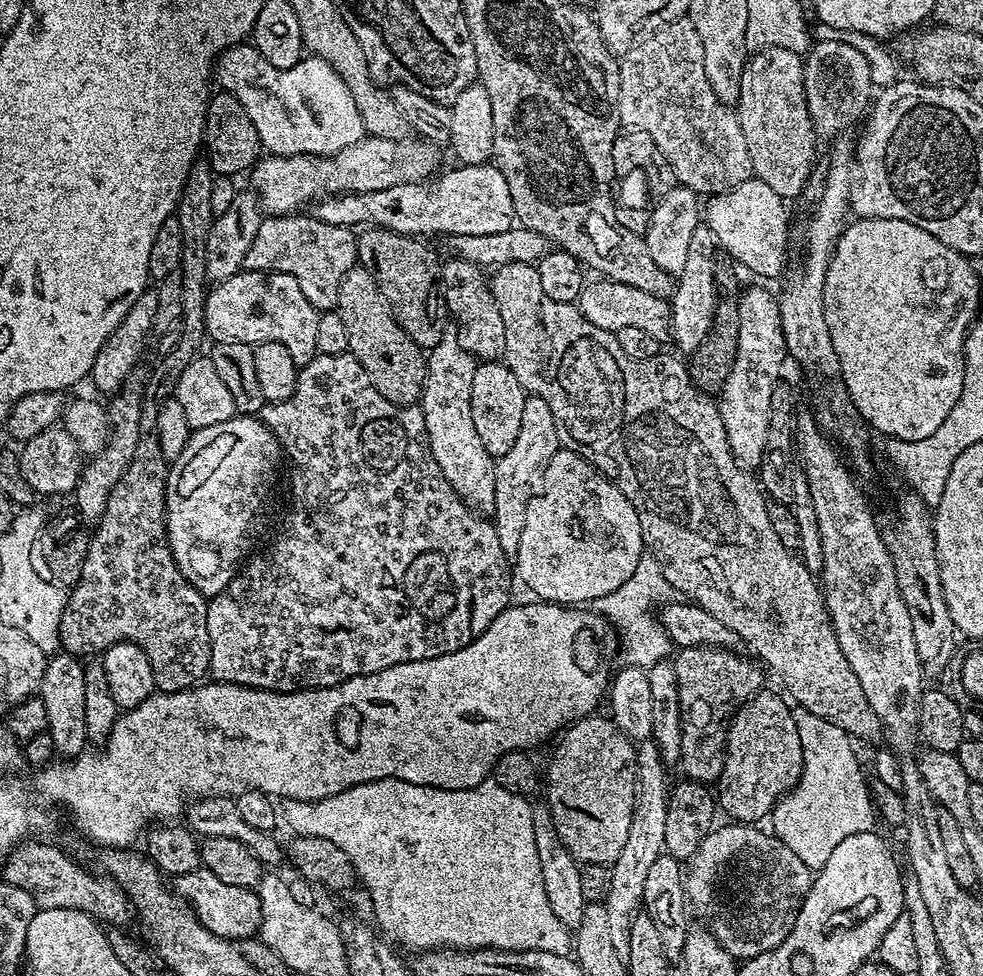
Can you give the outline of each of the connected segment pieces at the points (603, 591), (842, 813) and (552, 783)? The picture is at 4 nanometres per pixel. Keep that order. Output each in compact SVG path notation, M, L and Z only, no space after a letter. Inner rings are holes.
M565 447L555 452L544 467L536 495L528 504L526 526L522 526L522 540L514 558L520 580L536 595L533 597L565 606L584 606L587 600L600 600L630 578L645 552L642 526L638 526L638 514L626 494L579 452Z
M800 710L795 713L795 718L804 755L803 771L791 791L776 801L776 807L772 809L770 816L771 819L776 819L776 836L789 848L787 851L809 870L818 870L825 858L832 853L834 846L842 842L842 838L873 831L872 823L878 820L878 816L869 789L860 781L860 768L856 765L856 752L852 749L853 737L834 722L813 712Z
M593 714L584 716L583 719L577 720L574 724L569 724L563 729L562 735L559 737L560 745L556 748L556 753L552 756L552 761L548 764L548 777L543 777L542 792L544 788L544 796L548 814L554 824L554 830L558 834L558 838L562 842L562 846L566 846L566 850L581 865L601 864L610 866L618 858L618 854L622 854L622 846L626 846L626 837L630 835L630 818L634 814L634 806L636 805L636 748L633 741L629 740L615 722L607 715Z

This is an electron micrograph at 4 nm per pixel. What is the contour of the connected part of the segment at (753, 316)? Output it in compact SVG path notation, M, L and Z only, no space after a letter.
M745 287L740 294L738 318L740 321L737 328L735 352L719 406L722 414L722 426L726 428L726 438L730 442L730 450L734 454L736 465L745 470L753 470L752 468L756 467L759 469L761 467L759 464L766 459L766 430L768 429L770 398L781 383L780 371L784 368L784 356L786 360L779 299L774 295L774 292L772 296L772 292L768 288Z

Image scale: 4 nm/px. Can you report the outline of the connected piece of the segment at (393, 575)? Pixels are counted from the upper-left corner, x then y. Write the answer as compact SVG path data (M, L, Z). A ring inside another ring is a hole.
M343 352L337 356L318 354L310 363L303 365L297 371L292 397L280 404L271 405L267 412L268 427L280 441L281 449L286 453L287 459L288 456L292 459L292 496L296 499L296 505L293 506L292 517L288 520L288 533L281 540L274 541L265 552L258 553L252 561L249 559L237 572L236 577L218 595L208 600L206 630L210 634L210 672L217 681L241 684L243 688L258 688L261 692L302 692L305 688L332 688L335 684L355 676L374 674L378 670L386 670L395 664L425 660L458 650L472 641L474 636L480 636L486 630L486 626L490 626L490 622L504 608L509 607L508 576L504 573L506 557L502 546L498 543L496 527L491 519L466 507L460 501L460 496L450 486L450 482L446 482L446 478L440 475L438 466L428 453L428 437L424 434L424 413L419 407L386 402L386 398L382 398L382 394L374 390L366 370L362 370L362 366L351 354ZM422 548L436 548L446 554L450 574L458 590L460 602L456 604L456 608L452 610L450 618L446 620L442 628L438 628L436 622L432 624L424 624L424 622L428 622L426 618L436 620L436 618L442 618L444 614L440 616L424 614L408 594L408 580L432 580L432 578L410 576L410 570L414 564L424 564L422 560L410 560L414 558L414 552ZM468 602L470 602L470 618L460 616L460 610L462 610L460 604L464 604L466 608Z

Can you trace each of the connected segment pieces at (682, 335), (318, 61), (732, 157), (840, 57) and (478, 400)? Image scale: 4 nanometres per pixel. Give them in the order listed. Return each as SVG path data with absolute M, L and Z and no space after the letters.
M701 222L690 238L690 247L686 257L686 266L680 271L674 284L674 291L670 297L671 305L671 339L676 339L676 344L684 354L691 354L702 346L708 337L708 331L714 318L716 309L716 287L714 286L714 254L718 251L712 228L706 222Z
M237 42L224 49L214 61L214 80L220 83L219 87L225 92L229 92L234 98L238 98L238 102L242 102L242 110L250 112L250 122L254 122L254 130L258 130L260 135L260 147L272 154L303 154L313 158L317 156L330 156L333 152L341 152L342 149L351 144L358 143L366 136L364 123L362 122L362 114L358 110L354 98L350 98L350 90L346 86L346 82L342 82L342 78L338 78L338 74L331 68L321 57L309 55L302 58L294 66L289 68L275 68L270 66L270 62L266 62L266 58L262 58L262 54L257 50L256 45L251 42Z
M681 18L672 20L668 24L657 28L655 32L647 33L639 42L633 44L632 49L622 56L620 60L620 123L629 129L645 132L654 138L658 150L666 158L666 162L674 170L677 181L683 187L691 188L697 194L705 197L716 196L720 192L729 192L730 189L738 187L742 182L753 179L754 173L752 163L746 152L746 134L742 134L740 117L729 105L724 104L710 90L710 78L706 78L706 58L702 58L702 38L698 38L698 30L694 30L691 19Z
M844 38L817 39L803 57L804 96L813 131L820 137L834 136L867 113L874 94L866 58Z
M490 360L477 363L472 383L470 414L474 418L474 430L478 430L478 439L482 446L494 458L499 458L514 446L518 430L522 426L522 406L526 393L518 378L508 369L507 363Z

